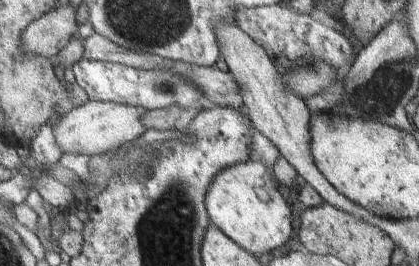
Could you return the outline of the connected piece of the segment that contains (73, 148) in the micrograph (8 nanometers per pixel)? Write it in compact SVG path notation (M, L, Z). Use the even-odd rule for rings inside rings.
M88 101L86 105L73 109L64 115L61 122L53 129L62 155L68 152L97 156L114 151L114 149L138 139L146 133L147 125L143 117L149 112L148 108L134 104L116 102Z

